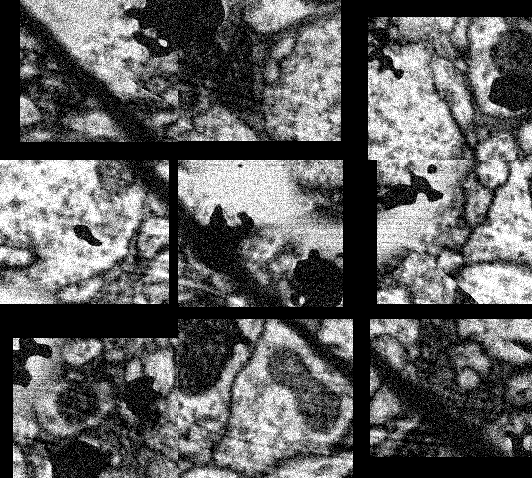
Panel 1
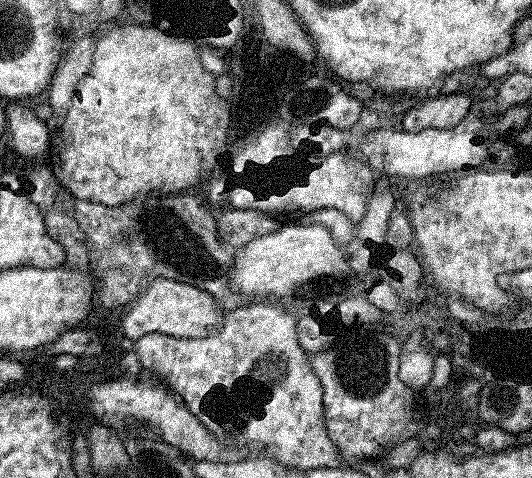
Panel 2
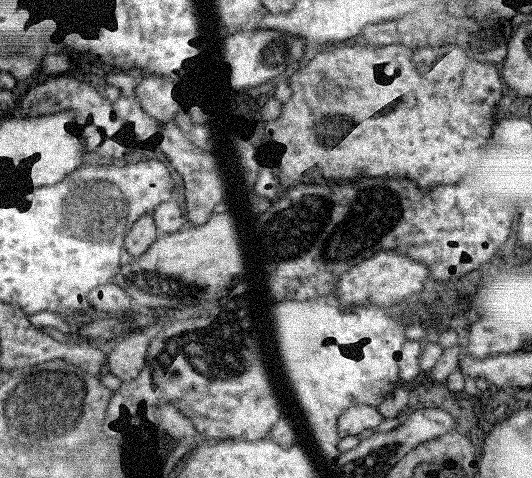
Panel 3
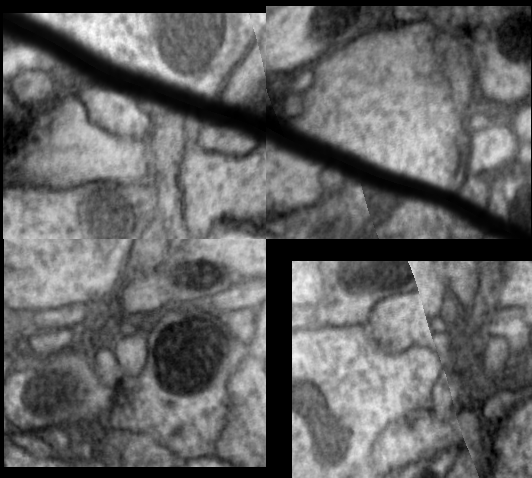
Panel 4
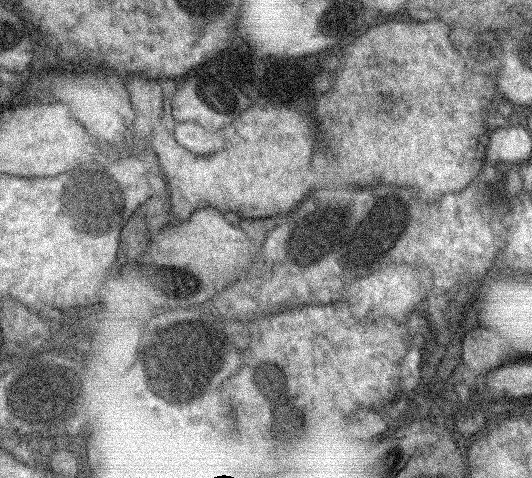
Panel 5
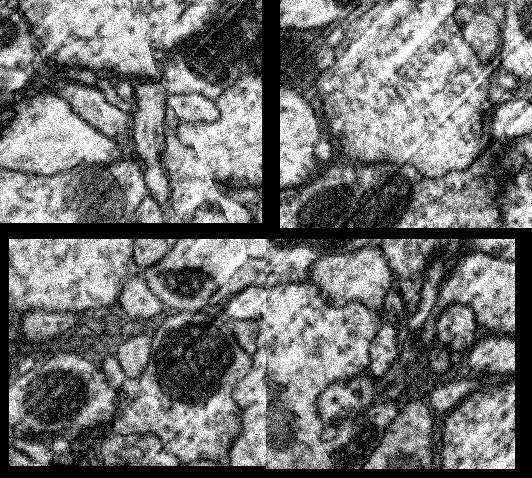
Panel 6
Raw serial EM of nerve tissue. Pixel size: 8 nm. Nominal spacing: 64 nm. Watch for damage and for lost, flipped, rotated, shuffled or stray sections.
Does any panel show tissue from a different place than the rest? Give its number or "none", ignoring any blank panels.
none

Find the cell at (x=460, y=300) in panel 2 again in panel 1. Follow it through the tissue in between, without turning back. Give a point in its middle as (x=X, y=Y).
(x=82, y=293)

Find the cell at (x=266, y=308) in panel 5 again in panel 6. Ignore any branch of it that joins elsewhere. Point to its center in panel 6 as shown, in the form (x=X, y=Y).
(x=348, y=210)

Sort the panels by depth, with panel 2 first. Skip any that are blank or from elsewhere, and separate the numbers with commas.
2, 1, 4, 6, 5, 3

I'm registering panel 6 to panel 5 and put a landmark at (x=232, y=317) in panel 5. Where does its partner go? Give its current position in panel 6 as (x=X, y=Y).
(x=247, y=318)

